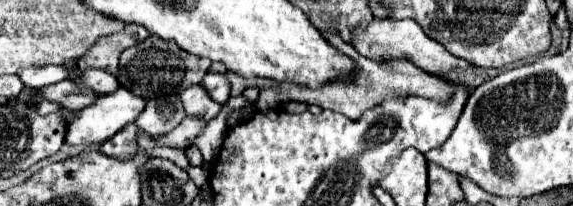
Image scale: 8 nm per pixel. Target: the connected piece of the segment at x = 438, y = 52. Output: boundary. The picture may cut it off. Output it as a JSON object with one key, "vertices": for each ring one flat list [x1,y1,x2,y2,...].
{"vertices":[[372,19,366,27,356,27,352,41,350,41,364,57,370,57,374,61,392,61,392,59,408,59,412,61,416,67,420,67,422,71,428,71,430,75,442,75,446,71,454,71,454,69,466,69,470,67,468,61,454,57,452,53,448,53,440,43,432,41,422,27,412,21,412,19]]}

